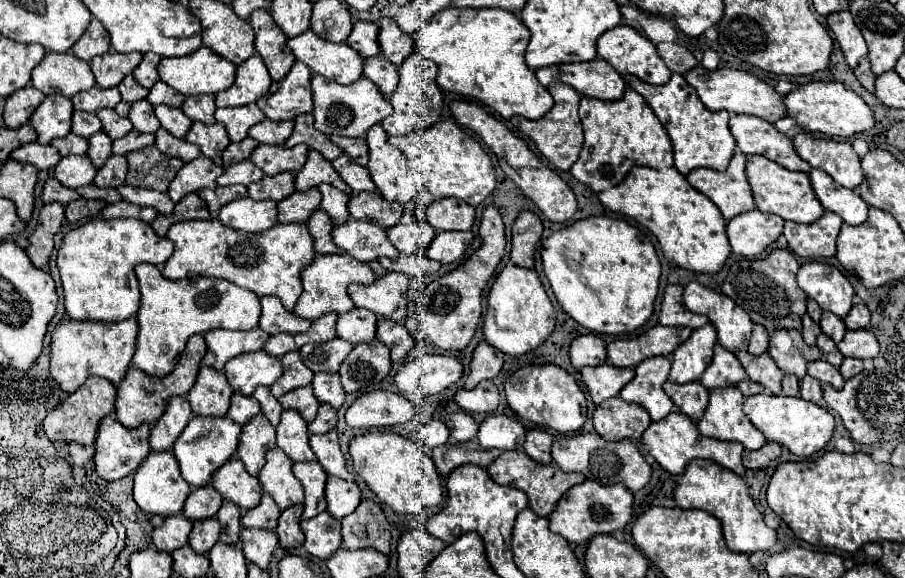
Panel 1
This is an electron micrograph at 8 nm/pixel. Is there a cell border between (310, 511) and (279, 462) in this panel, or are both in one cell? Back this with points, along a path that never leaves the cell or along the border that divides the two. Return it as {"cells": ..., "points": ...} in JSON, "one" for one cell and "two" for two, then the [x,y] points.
{"cells":"two","points":[[293,463],[292,472],[294,473],[294,476],[296,476],[296,478],[298,478],[298,480],[301,482],[305,494],[305,500],[303,504]]}

